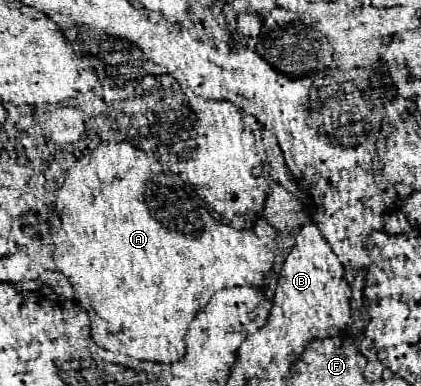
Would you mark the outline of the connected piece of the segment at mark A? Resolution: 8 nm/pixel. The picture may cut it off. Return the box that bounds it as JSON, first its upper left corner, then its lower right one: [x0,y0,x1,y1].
[52,142,276,362]

